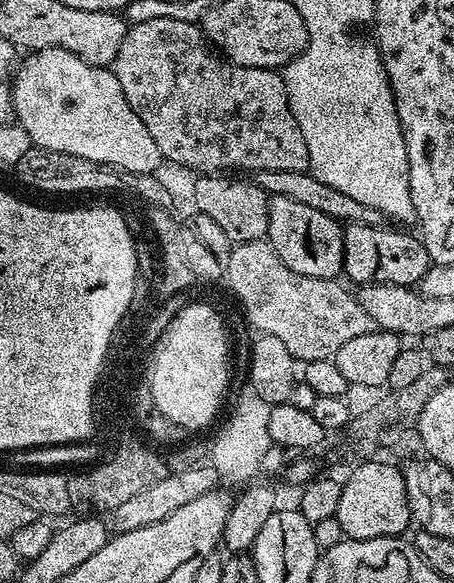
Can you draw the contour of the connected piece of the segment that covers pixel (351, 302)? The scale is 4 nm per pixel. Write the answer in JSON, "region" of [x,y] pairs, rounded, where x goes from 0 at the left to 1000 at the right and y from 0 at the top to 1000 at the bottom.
{"region":[[[584,410],[515,419],[491,482],[504,487],[524,520],[540,528],[540,544],[566,563],[564,569],[606,575],[606,581],[623,587],[632,602],[641,602],[645,614],[663,623],[731,612],[747,602],[747,595],[756,595],[756,588],[791,575],[819,571],[826,563],[817,540],[800,533],[784,501],[767,503],[742,479],[694,479],[685,472],[659,472],[641,465],[641,458],[619,449],[615,437]]]}

